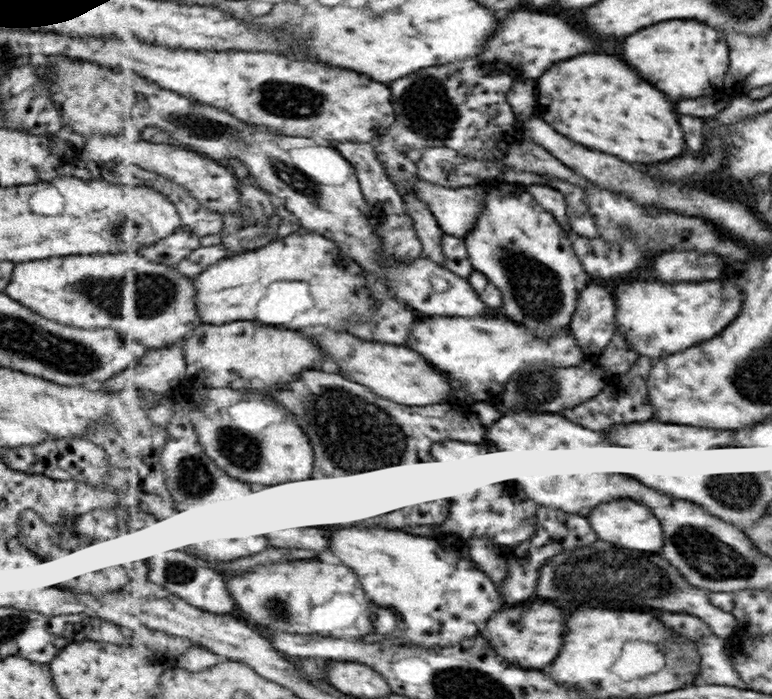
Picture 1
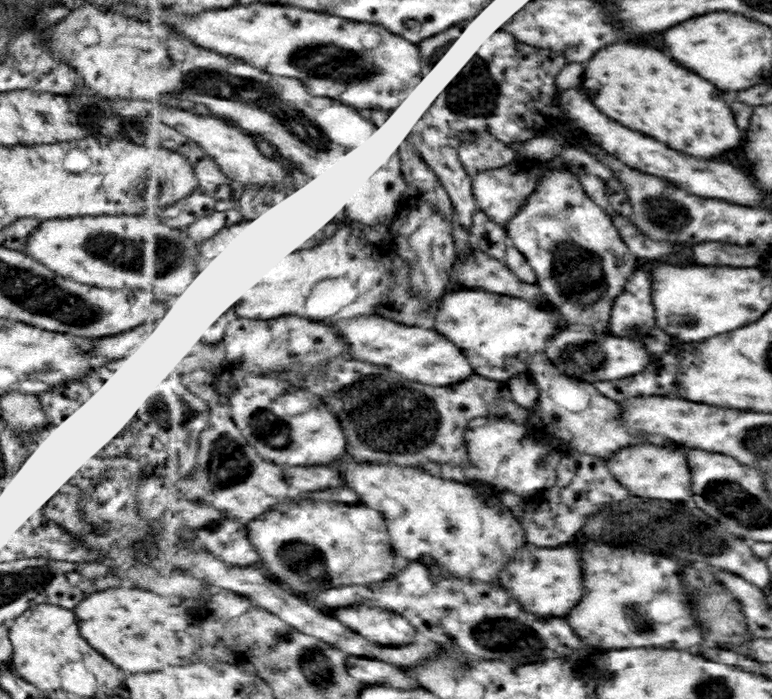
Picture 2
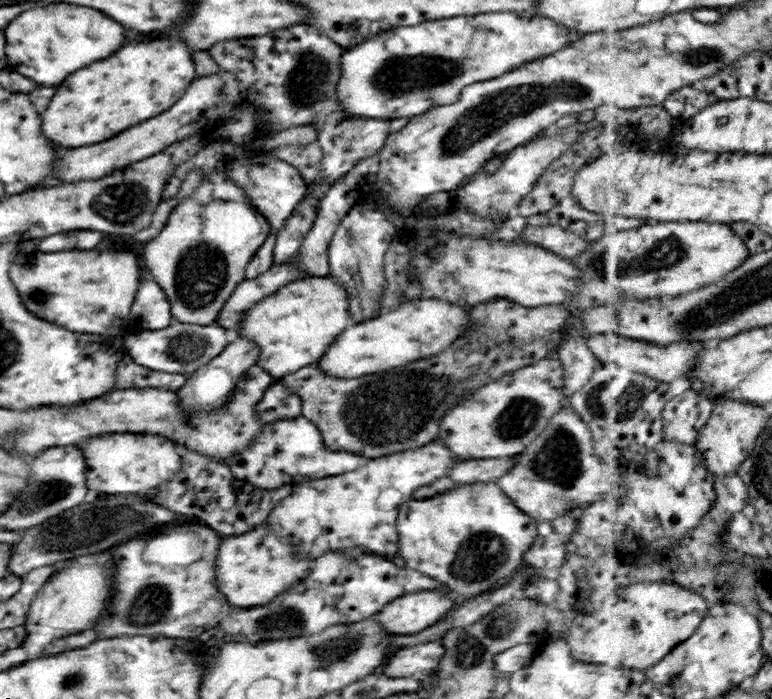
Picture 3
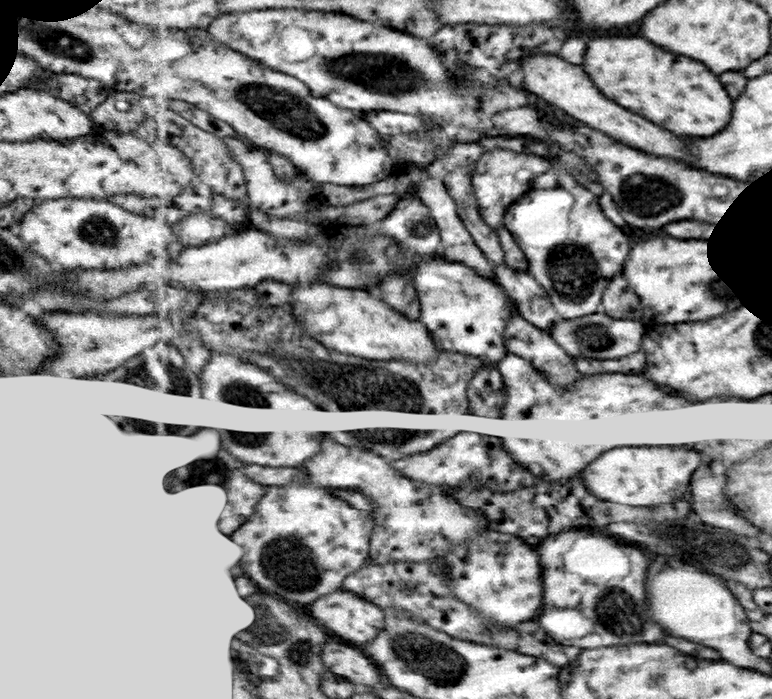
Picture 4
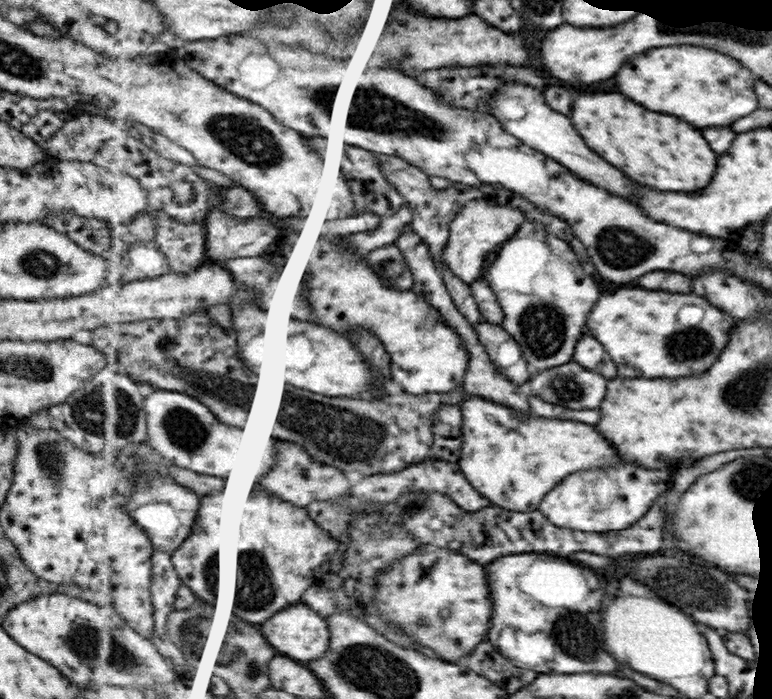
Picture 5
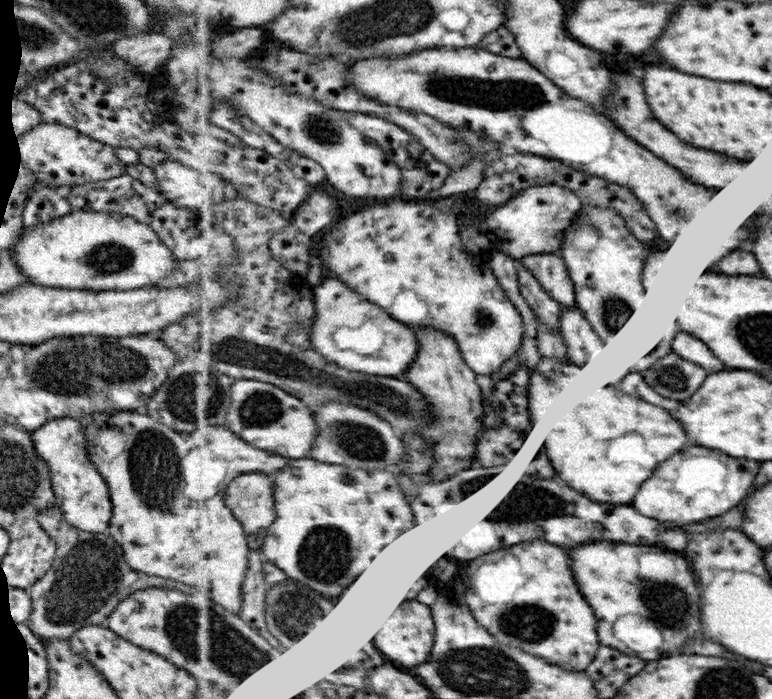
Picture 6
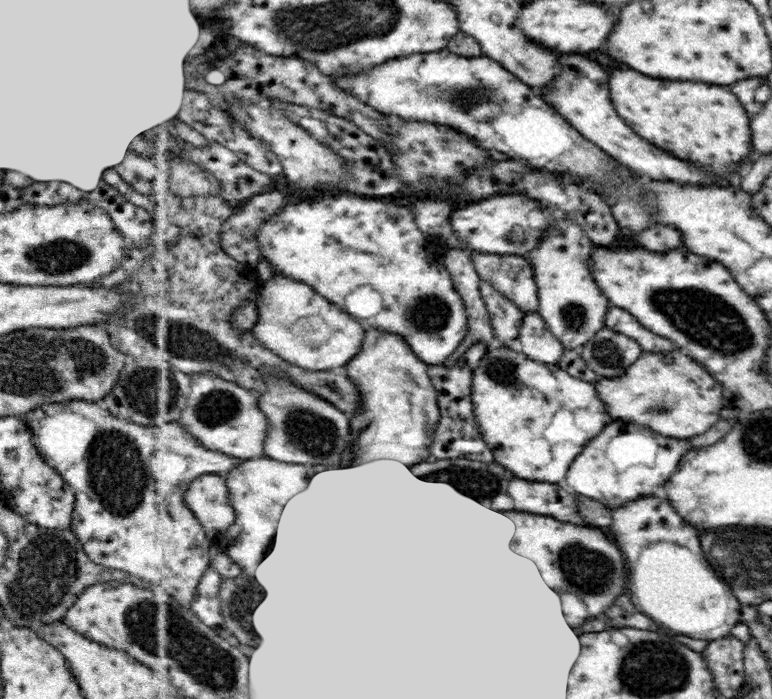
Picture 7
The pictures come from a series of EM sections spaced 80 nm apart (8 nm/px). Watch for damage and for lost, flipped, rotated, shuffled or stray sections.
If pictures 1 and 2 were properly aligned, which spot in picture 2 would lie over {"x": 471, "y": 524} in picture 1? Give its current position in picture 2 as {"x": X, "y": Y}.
{"x": 503, "y": 470}

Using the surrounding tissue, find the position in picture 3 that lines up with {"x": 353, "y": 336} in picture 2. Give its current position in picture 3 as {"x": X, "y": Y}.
{"x": 430, "y": 325}

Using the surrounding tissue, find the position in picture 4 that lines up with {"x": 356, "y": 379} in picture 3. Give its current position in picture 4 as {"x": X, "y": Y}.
{"x": 415, "y": 371}

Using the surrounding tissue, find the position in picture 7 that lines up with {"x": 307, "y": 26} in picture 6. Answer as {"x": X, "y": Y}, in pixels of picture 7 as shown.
{"x": 269, "y": 23}

